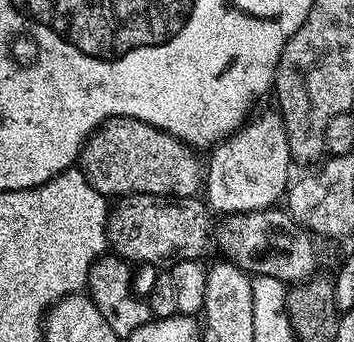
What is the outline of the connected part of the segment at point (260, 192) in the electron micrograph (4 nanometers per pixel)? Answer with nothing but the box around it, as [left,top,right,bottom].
[203,110,291,215]

